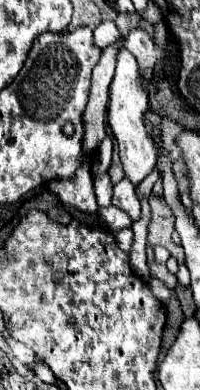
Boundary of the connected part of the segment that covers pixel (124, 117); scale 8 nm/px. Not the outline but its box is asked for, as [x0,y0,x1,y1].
[107,48,155,184]

